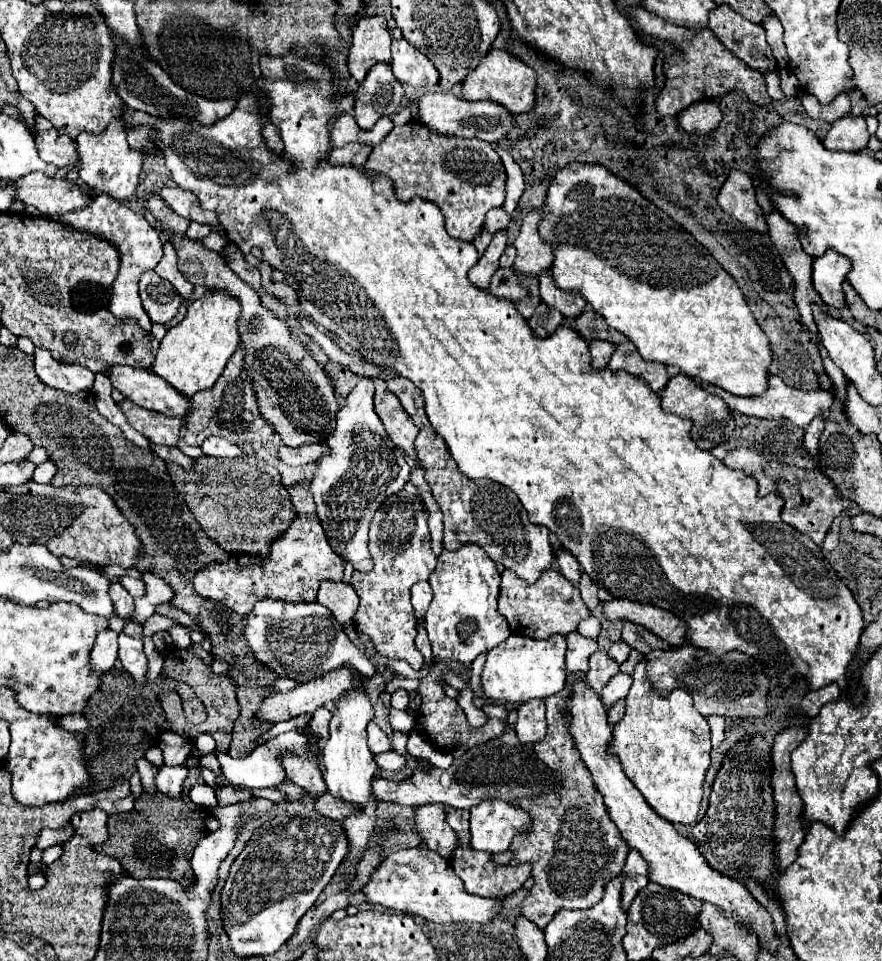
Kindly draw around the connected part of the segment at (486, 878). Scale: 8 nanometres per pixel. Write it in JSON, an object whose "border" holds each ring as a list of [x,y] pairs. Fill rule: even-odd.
{"border":[[[445,807],[447,811],[447,823],[453,827],[453,831],[459,837],[459,845],[455,849],[455,855],[451,859],[451,867],[453,871],[463,879],[465,889],[473,895],[479,897],[507,897],[509,893],[517,891],[519,887],[523,887],[523,883],[531,877],[531,865],[519,865],[519,867],[511,867],[511,865],[495,865],[491,861],[489,853],[483,851],[475,851],[469,845],[469,811],[461,811],[461,809],[451,809]]]}

